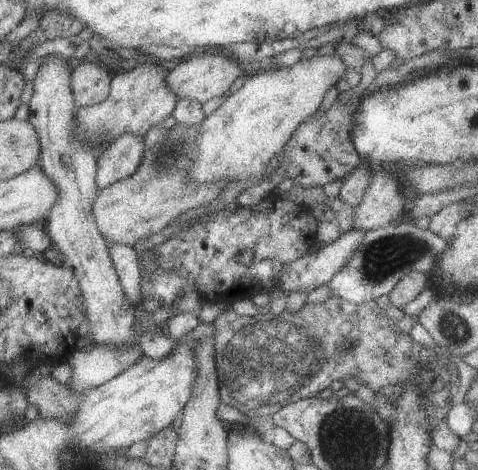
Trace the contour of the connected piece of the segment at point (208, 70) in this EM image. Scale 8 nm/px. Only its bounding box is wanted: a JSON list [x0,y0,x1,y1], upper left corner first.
[165,52,246,103]

